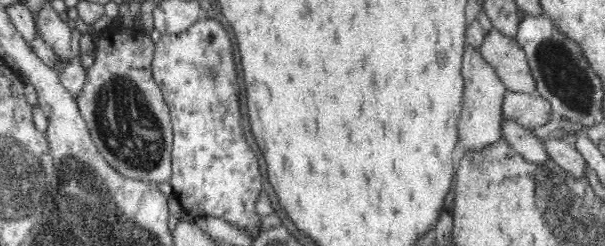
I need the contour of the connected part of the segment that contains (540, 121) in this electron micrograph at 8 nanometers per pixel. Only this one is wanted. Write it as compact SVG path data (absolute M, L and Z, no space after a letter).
M506 91L502 101L502 118L534 130L553 119L550 102L538 93L523 94Z

